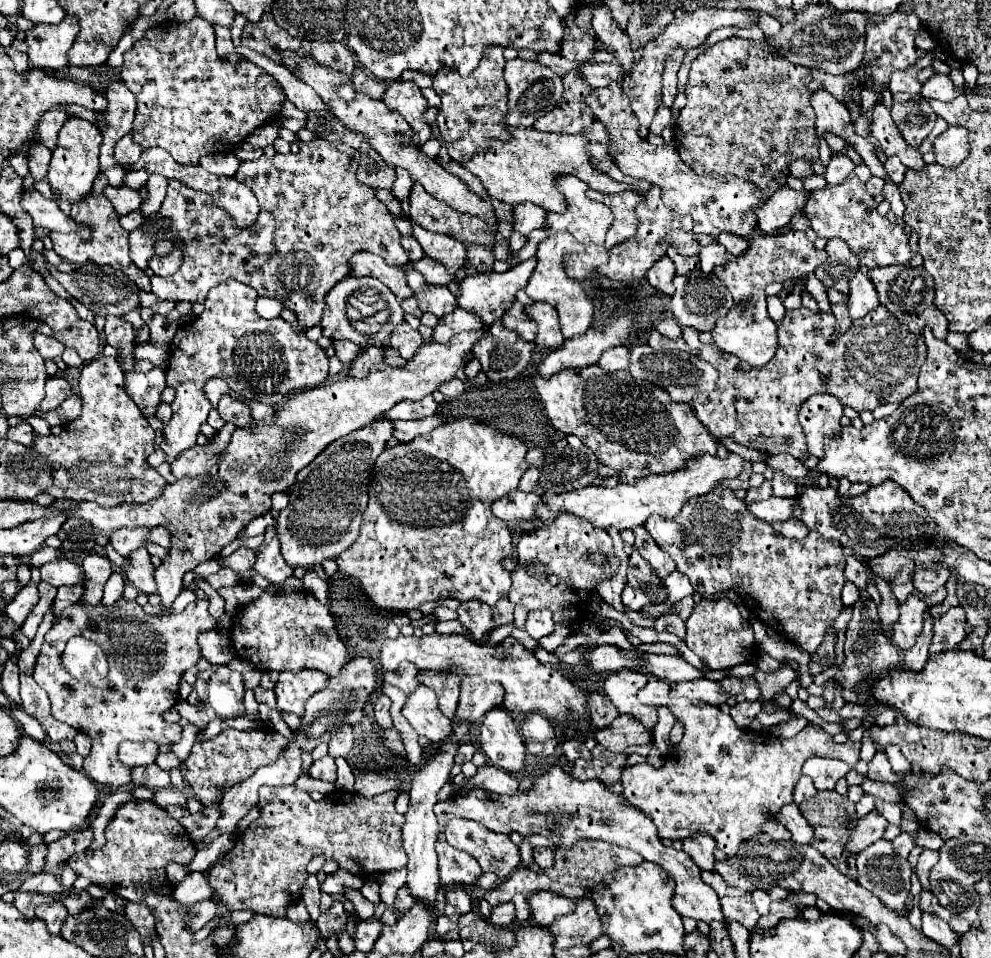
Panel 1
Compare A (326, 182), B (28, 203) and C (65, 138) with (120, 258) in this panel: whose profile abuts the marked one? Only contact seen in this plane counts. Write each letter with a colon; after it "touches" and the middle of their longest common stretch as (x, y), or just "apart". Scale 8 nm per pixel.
A: touches (129, 254)
B: touches (74, 231)
C: touches (91, 190)

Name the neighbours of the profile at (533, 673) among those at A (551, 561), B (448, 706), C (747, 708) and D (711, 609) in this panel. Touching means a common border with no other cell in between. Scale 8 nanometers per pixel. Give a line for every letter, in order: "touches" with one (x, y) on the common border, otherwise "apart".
A: apart
B: touches (437, 670)
C: apart
D: apart

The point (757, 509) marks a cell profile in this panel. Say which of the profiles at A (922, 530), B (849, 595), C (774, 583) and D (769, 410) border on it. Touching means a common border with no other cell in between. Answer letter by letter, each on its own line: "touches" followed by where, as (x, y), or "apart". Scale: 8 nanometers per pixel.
A: touches (793, 507)
B: apart
C: touches (755, 516)
D: apart

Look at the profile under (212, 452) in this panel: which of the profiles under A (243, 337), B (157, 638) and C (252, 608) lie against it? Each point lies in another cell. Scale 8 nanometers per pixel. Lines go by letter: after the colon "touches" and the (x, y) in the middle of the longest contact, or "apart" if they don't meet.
A: touches (181, 452)
B: apart
C: apart

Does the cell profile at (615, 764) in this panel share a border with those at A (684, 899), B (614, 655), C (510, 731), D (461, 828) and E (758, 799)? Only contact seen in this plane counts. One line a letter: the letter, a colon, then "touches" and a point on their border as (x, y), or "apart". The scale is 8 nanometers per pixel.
A: touches (593, 779)
B: apart
C: apart
D: apart
E: touches (620, 780)

